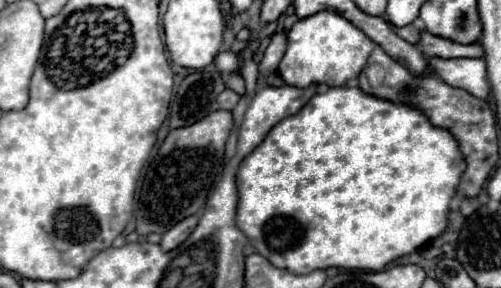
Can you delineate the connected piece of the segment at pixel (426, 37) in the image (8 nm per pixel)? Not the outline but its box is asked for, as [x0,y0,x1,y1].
[421,31,485,59]

